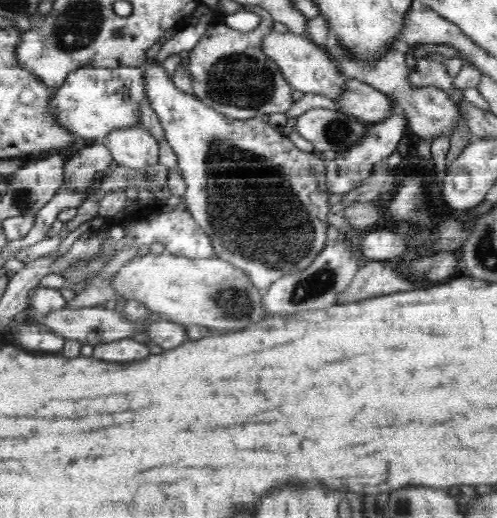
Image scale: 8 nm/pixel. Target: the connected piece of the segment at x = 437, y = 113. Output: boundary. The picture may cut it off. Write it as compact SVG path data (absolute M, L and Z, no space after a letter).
M331 40L326 48L327 53L341 65L341 71L346 78L366 82L378 91L395 99L395 103L399 105L398 111L404 113L405 117L408 118L408 131L414 131L416 135L420 135L424 139L436 139L436 135L442 135L442 133L450 135L452 133L452 127L460 119L460 112L462 112L460 104L450 98L450 91L434 86L426 86L422 89L412 86L408 80L410 70L406 66L404 52L392 49L384 59L380 59L380 63L365 67L361 63L347 59L347 53L343 51L342 47L339 47L338 43L335 43L335 40Z

